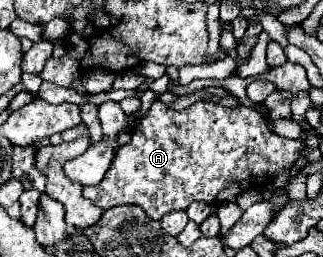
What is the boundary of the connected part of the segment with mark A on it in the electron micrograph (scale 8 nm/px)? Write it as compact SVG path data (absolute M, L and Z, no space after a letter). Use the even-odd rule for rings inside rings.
M154 100L150 112L138 120L130 132L130 142L120 146L116 158L98 186L86 186L82 196L92 200L98 208L114 206L140 206L152 220L162 220L164 214L174 210L186 210L192 202L202 200L208 204L234 202L238 194L248 188L266 188L278 168L292 168L298 160L304 140L282 138L268 130L268 122L254 110L238 106L236 110L224 108L214 102L196 102L190 108L176 112L164 108L160 100Z

